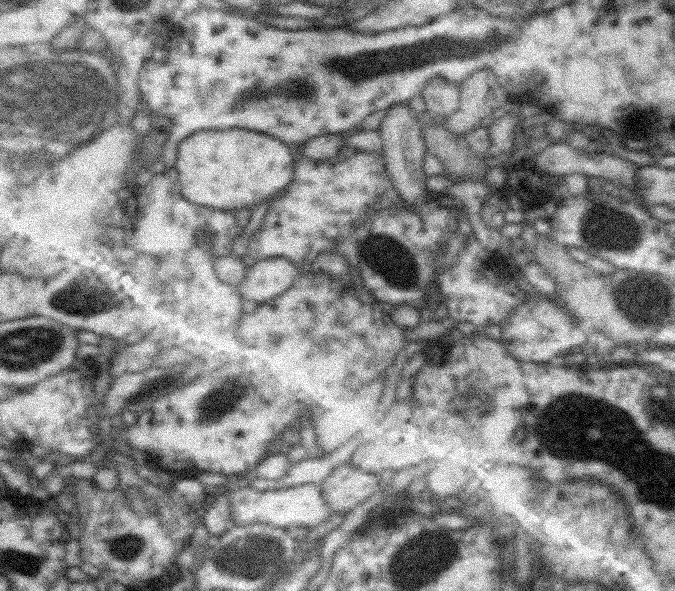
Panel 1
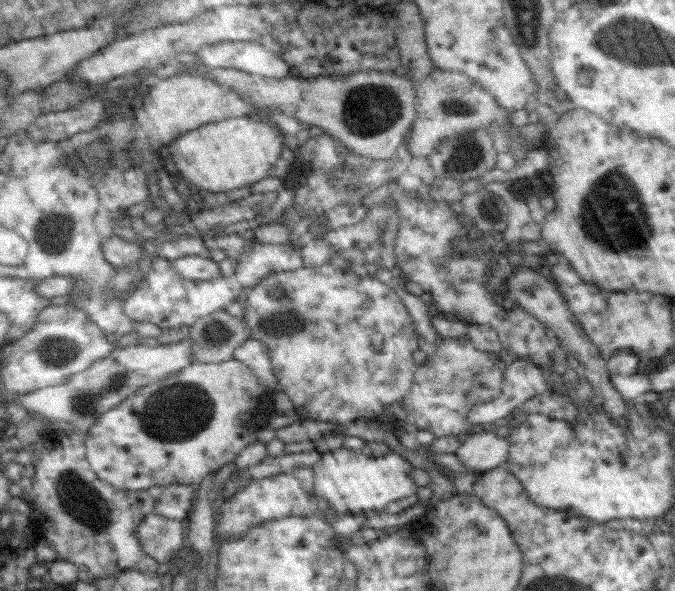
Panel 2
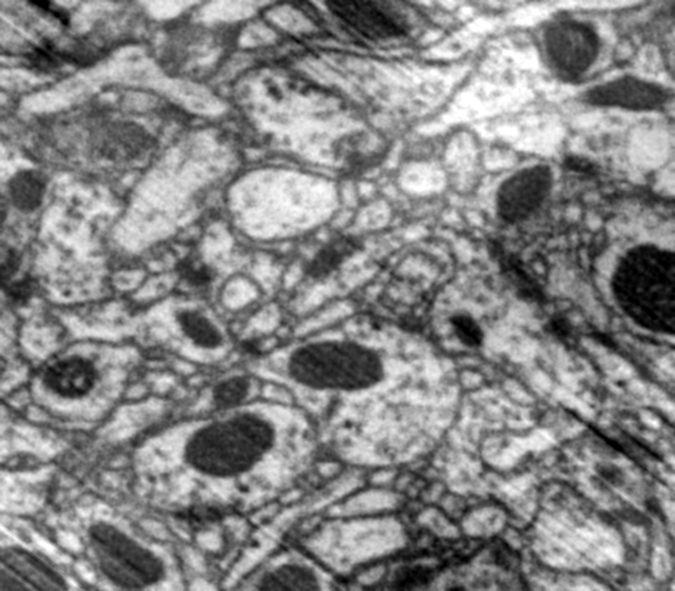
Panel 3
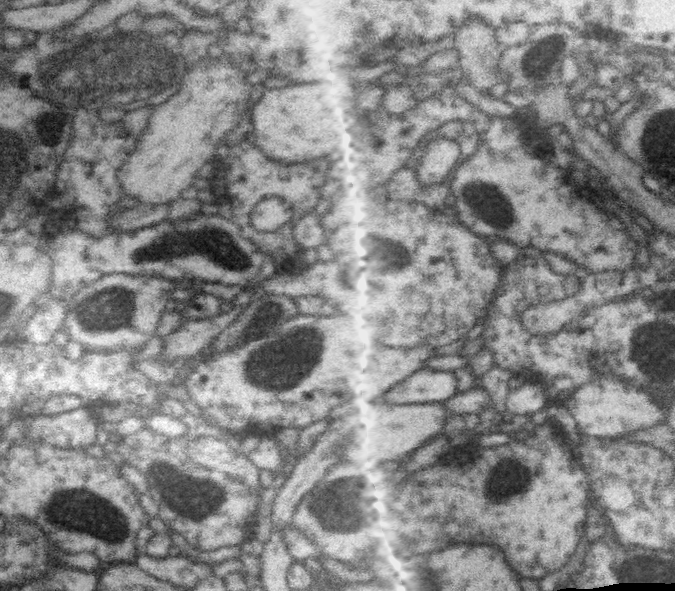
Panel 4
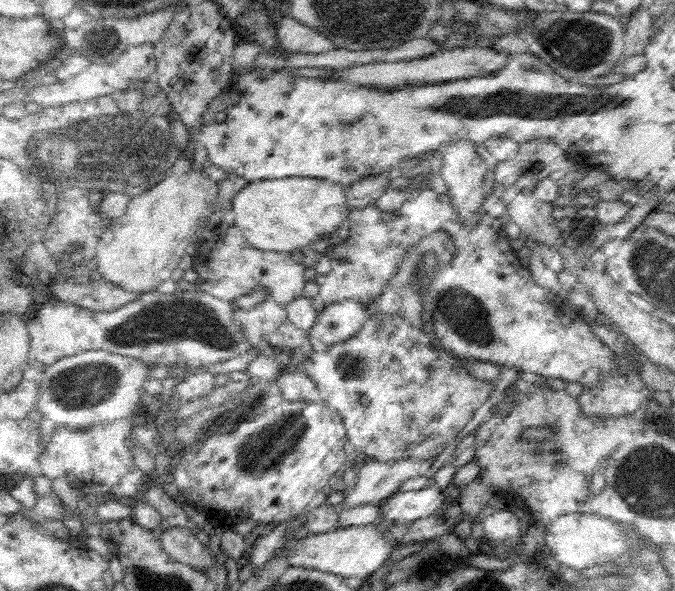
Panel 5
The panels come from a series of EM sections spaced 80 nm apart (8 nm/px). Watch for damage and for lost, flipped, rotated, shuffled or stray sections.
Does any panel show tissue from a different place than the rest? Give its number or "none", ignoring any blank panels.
none

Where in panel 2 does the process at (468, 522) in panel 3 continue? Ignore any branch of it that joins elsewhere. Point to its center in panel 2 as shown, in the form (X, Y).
(577, 576)

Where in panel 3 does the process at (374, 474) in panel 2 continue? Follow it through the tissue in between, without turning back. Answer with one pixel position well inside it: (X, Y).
(344, 546)

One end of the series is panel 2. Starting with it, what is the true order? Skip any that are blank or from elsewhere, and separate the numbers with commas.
2, 3, 4, 5, 1

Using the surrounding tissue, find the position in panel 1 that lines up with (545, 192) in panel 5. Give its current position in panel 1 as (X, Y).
(488, 143)

